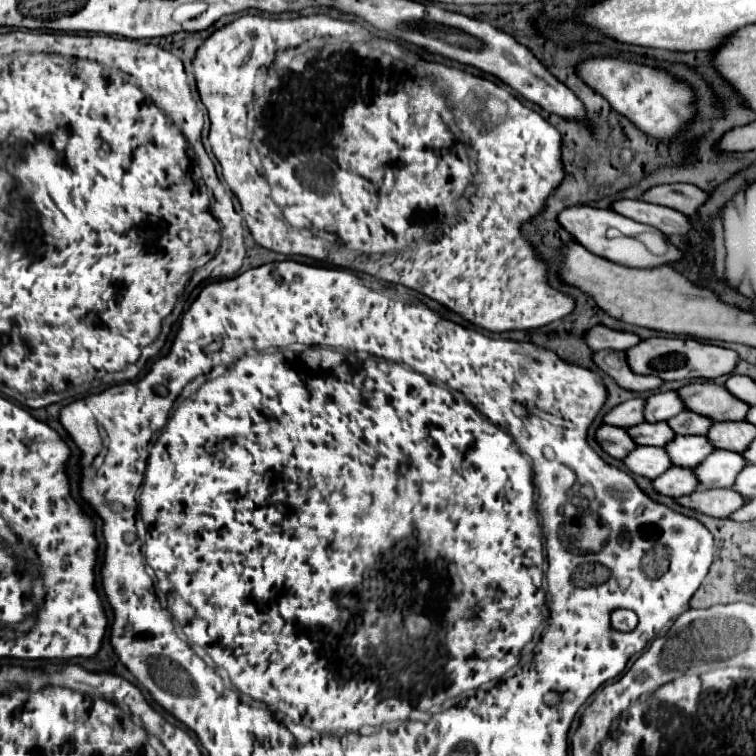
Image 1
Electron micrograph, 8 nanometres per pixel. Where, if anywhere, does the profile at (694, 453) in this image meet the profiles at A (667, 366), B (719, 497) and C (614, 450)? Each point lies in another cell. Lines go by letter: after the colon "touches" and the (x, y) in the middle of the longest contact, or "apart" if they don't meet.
A: apart
B: apart
C: apart

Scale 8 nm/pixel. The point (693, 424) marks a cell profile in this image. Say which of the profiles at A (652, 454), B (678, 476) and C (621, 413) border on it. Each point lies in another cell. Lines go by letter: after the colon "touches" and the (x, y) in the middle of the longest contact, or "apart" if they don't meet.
A: apart
B: apart
C: apart

